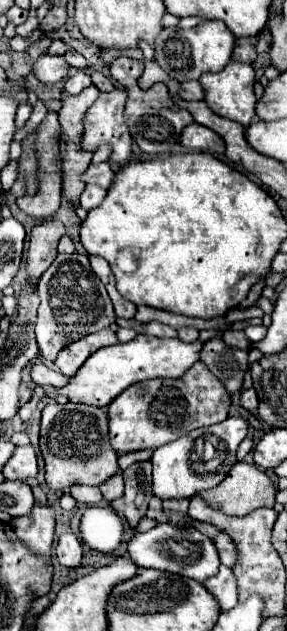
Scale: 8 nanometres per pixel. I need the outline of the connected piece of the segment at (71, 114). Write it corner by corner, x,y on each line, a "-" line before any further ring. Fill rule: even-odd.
85,89
81,95
61,99
63,107
59,111
61,123
61,161
63,161
63,195
69,201
77,201
85,183
81,181
81,173
89,167
93,153
81,147
83,139
83,119
89,107
99,97
99,89

